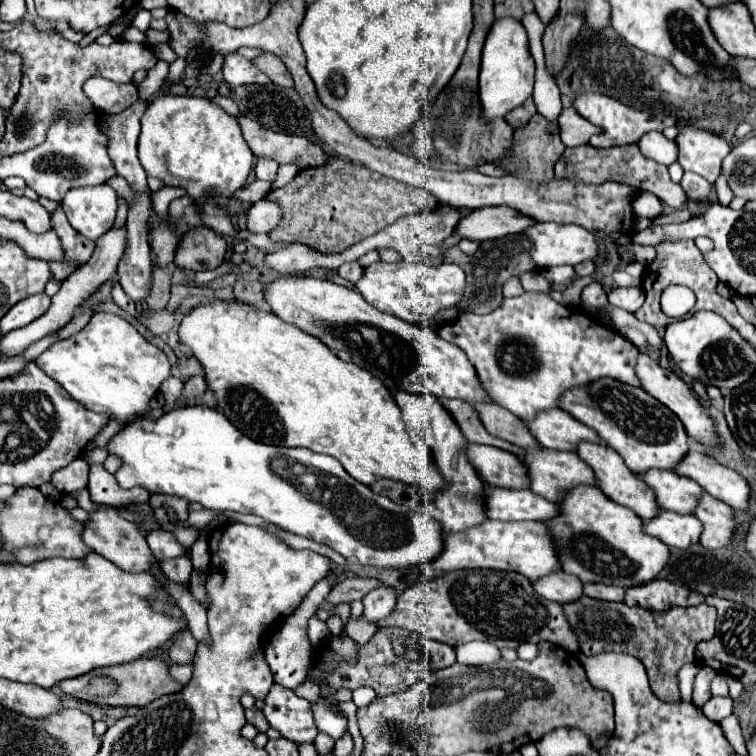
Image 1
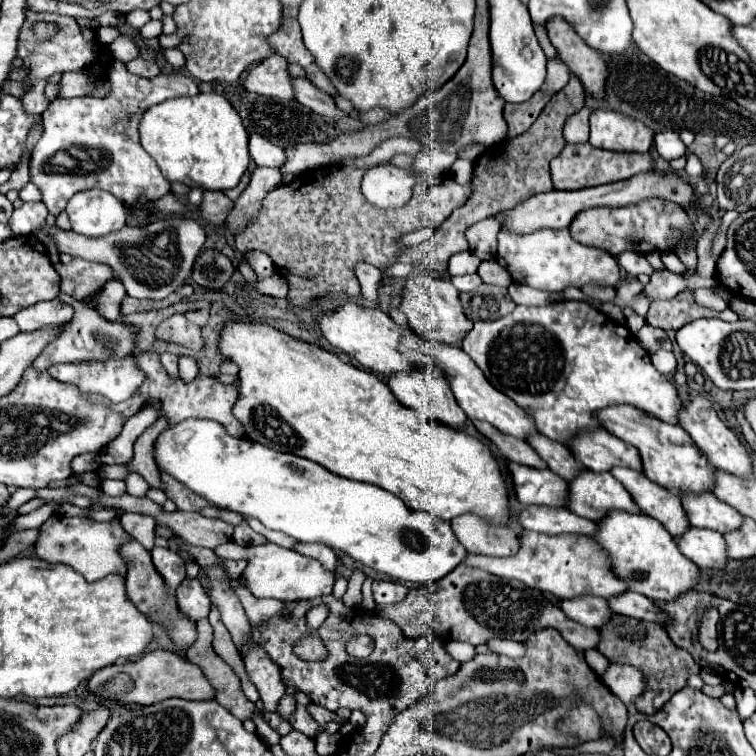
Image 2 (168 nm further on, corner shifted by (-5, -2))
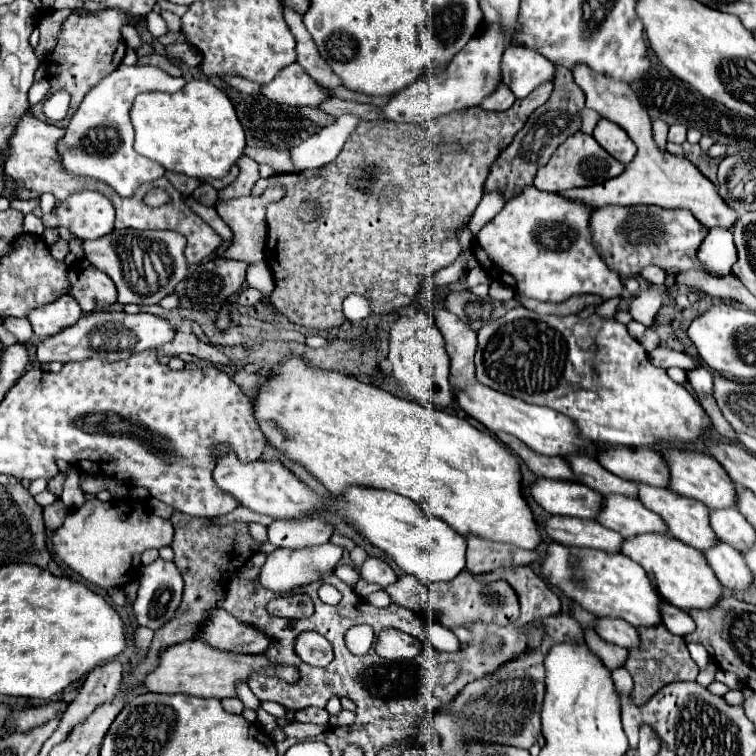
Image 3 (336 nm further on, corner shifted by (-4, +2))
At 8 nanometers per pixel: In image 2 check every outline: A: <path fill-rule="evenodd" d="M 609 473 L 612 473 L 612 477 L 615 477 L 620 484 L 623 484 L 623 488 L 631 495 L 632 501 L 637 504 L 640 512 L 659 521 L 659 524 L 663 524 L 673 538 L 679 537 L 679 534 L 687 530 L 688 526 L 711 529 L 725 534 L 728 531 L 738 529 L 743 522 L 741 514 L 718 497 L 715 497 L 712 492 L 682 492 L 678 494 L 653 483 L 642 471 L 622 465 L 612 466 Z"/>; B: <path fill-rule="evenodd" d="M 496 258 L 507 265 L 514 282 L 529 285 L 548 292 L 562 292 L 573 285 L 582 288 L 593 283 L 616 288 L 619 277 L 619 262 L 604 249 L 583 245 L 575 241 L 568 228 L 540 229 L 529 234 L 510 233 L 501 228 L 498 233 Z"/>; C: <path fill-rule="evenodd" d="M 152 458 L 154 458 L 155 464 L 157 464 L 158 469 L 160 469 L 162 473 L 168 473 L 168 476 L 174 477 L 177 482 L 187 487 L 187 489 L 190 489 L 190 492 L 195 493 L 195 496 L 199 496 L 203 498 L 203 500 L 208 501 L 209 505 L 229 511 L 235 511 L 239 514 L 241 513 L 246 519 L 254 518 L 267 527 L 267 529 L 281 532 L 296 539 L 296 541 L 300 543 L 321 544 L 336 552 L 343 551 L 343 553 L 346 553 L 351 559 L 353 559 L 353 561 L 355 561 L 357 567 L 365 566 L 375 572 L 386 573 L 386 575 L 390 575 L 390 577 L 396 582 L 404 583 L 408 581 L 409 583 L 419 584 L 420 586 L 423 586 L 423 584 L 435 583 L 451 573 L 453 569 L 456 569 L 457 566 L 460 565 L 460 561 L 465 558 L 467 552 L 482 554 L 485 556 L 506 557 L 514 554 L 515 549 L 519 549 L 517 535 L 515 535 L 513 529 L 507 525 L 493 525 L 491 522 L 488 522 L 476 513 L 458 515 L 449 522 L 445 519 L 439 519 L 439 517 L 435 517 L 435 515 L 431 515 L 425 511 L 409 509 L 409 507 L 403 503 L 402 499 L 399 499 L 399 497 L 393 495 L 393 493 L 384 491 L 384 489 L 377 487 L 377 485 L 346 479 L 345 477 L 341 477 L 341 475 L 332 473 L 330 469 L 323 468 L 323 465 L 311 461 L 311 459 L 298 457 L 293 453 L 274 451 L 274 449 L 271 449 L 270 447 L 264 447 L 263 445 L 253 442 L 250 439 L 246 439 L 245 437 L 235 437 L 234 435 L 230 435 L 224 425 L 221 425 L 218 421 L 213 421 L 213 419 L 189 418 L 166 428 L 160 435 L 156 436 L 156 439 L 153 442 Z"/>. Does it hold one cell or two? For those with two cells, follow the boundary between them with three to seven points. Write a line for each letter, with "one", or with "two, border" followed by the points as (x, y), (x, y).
A: two, border (678, 494), (683, 512), (690, 525)
B: one
C: two, border (451, 522), (450, 527), (454, 536), (467, 551)

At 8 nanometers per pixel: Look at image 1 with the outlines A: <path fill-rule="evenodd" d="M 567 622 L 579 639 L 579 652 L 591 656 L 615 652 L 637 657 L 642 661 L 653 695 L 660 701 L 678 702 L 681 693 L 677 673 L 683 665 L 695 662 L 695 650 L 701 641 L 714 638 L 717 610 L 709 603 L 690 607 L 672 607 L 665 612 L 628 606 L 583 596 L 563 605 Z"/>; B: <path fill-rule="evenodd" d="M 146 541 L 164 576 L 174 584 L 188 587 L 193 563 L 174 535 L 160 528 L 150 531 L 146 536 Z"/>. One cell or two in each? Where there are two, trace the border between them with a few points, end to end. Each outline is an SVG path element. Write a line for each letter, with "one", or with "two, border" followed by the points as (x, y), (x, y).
A: one
B: two, border (186, 553), (175, 558), (163, 559), (158, 564)

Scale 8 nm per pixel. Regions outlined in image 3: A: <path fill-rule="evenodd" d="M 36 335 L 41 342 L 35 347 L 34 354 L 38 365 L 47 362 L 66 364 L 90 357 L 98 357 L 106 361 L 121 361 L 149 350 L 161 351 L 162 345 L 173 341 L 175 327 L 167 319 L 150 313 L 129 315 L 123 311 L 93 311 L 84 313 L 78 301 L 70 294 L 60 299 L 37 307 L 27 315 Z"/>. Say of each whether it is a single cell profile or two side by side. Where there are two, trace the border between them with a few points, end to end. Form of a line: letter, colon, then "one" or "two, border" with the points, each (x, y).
A: two, border (84, 313), (73, 324), (41, 340)

